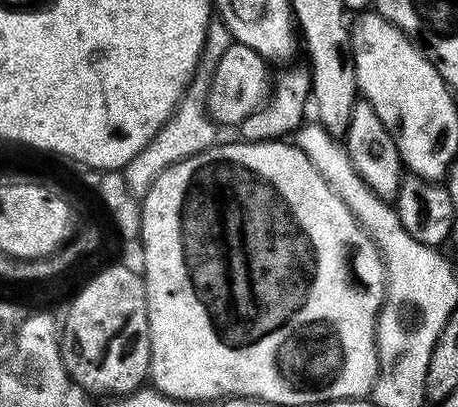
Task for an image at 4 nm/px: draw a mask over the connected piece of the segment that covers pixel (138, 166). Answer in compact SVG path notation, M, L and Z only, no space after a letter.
M184 101L180 103L173 117L161 127L156 137L124 168L123 175L130 191L136 197L145 195L156 177L164 169L188 158L188 156L194 156L198 152L206 151L207 148L215 146L218 139L216 130L218 130L217 126L212 118L206 115L201 102L189 103L189 101Z

